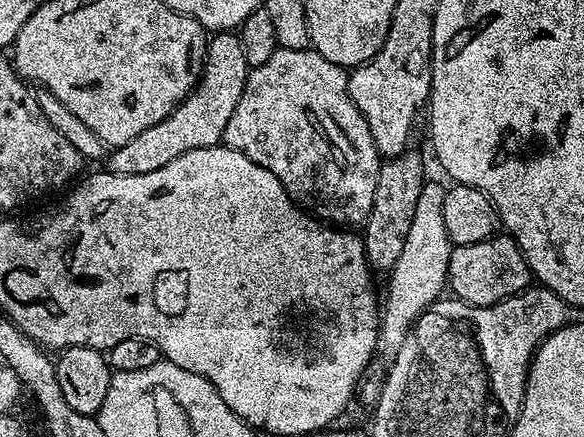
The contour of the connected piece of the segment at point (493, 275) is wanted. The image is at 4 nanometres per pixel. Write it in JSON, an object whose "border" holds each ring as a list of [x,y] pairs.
{"border":[[[494,233],[478,243],[454,246],[449,258],[448,290],[472,307],[495,305],[507,297],[519,294],[530,283],[531,272],[527,261],[517,242],[508,233]]]}

